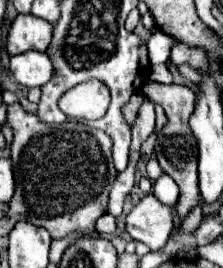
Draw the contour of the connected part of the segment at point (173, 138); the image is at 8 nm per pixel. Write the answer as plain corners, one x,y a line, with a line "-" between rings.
149,80
142,91
151,101
160,104
168,116
168,124
162,128
160,136
156,138
156,158
166,174
174,178
174,182
180,186
180,200
178,200
178,214
184,220
188,210
198,202
200,192
198,192
198,172
196,172
196,140
188,128
188,116
192,114
194,108
194,92
188,86
180,84
159,84

